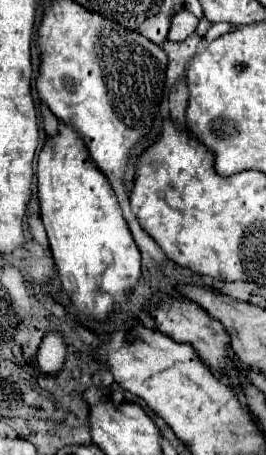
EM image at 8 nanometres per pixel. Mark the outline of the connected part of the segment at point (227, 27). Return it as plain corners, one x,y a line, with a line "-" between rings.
213,24
209,30
207,30
207,34
205,34
205,40
207,42
213,42
215,38
219,38
219,36
223,36
223,34
227,34
227,32
231,32
231,24

